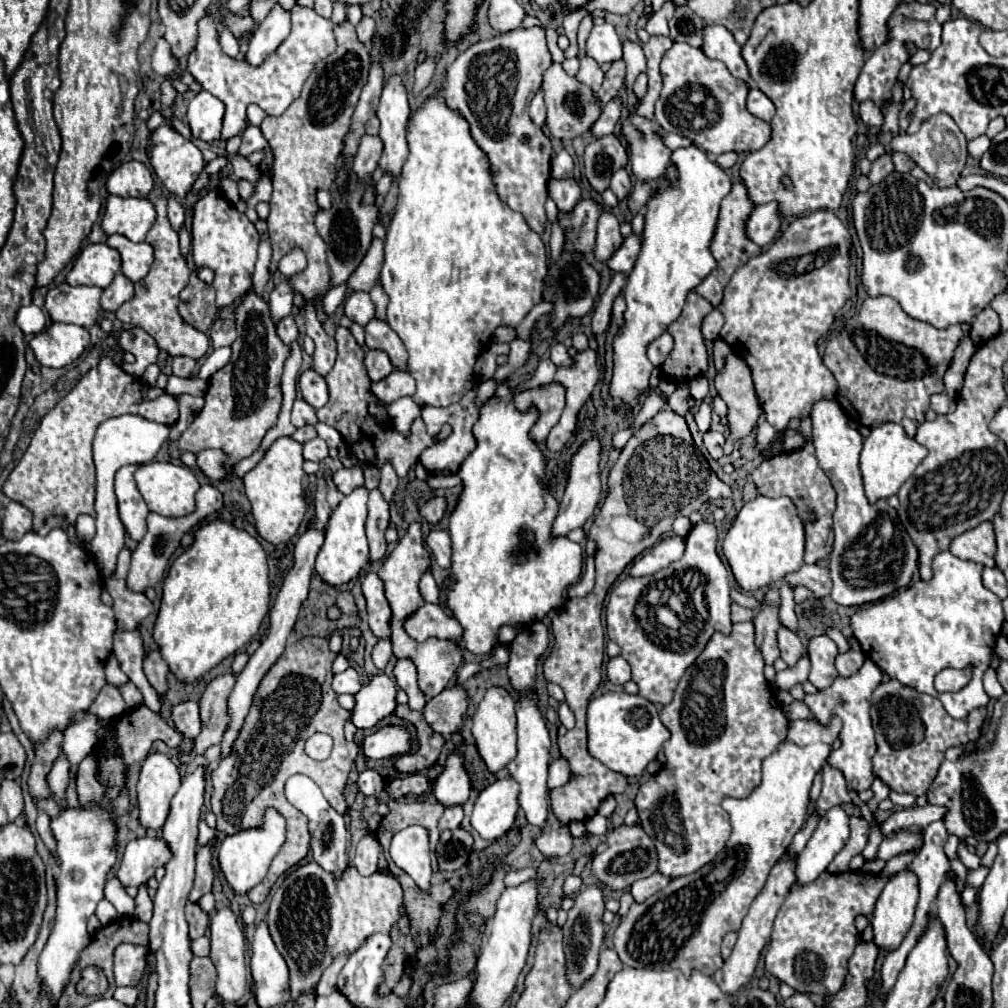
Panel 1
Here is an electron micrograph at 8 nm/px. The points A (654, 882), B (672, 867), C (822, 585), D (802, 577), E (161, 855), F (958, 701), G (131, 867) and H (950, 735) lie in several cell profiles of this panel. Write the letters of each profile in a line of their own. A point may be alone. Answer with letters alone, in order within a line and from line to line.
A
B
C D
E G
F
H

